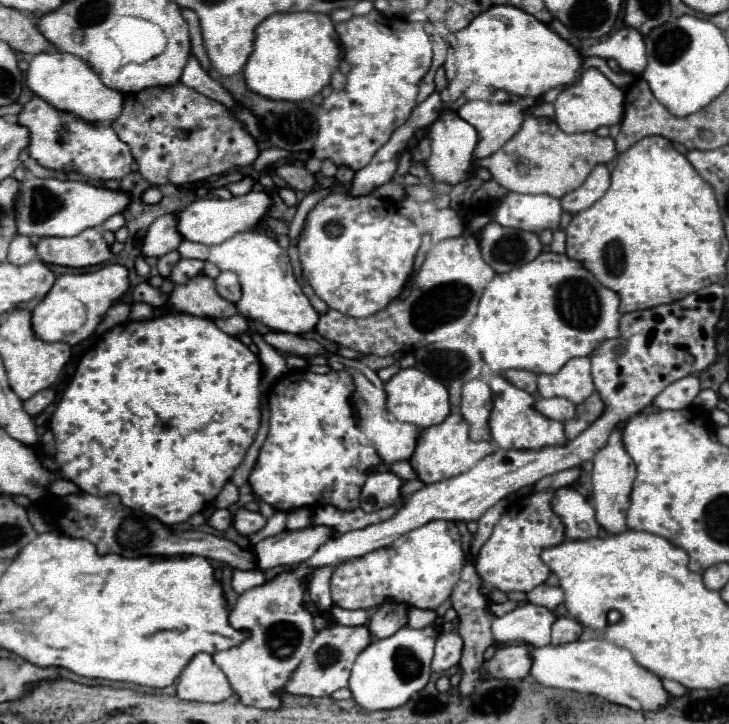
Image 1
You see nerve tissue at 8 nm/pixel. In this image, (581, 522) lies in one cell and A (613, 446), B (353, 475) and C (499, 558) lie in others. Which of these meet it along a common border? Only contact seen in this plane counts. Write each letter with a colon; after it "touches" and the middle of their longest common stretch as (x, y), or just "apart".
A: touches (594, 513)
B: apart
C: touches (557, 515)

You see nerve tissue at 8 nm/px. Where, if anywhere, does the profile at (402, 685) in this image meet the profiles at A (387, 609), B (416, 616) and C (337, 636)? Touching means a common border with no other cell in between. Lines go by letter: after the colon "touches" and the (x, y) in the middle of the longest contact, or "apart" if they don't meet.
A: touches (390, 635)
B: touches (421, 627)
C: touches (354, 662)

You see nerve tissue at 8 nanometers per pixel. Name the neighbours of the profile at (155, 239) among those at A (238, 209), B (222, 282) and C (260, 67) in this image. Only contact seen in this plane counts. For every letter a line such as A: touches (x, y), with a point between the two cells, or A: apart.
A: touches (176, 227)
B: apart
C: apart

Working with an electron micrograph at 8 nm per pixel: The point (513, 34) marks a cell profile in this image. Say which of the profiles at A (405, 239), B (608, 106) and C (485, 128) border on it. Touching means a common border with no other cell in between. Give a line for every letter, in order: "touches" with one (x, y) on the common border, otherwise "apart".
A: apart
B: touches (576, 80)
C: touches (525, 97)

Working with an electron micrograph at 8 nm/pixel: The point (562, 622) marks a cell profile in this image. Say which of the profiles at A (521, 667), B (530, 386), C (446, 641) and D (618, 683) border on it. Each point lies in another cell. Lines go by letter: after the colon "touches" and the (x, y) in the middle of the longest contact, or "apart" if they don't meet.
A: apart
B: apart
C: apart
D: touches (564, 643)

